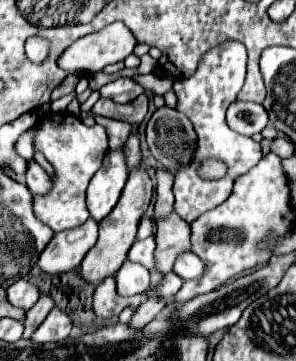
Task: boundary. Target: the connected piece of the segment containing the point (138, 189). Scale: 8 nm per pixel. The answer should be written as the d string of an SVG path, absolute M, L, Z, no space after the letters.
M142 165L134 167L128 175L128 183L120 195L118 205L112 209L112 213L108 217L104 217L100 221L100 237L98 237L96 245L90 249L90 253L86 253L86 257L80 265L80 273L86 281L100 283L102 279L106 279L108 275L114 275L120 269L120 265L124 263L124 259L128 255L128 249L132 247L132 243L136 239L136 229L150 205L150 199L152 199L152 181L148 177L148 171Z

